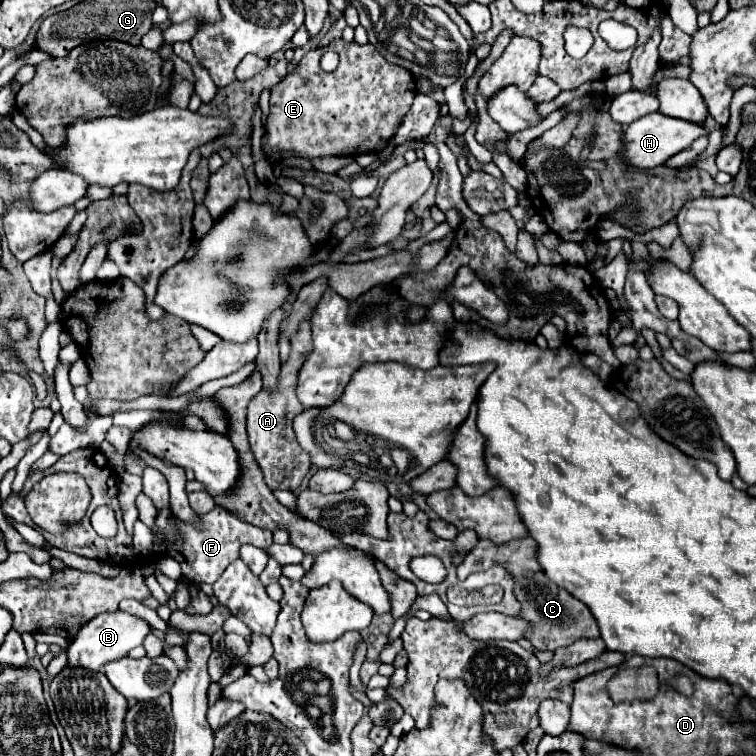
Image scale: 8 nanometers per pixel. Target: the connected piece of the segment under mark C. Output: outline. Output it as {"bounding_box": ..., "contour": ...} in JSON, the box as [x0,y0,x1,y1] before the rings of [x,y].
{"bounding_box":[457,537,599,651],"contour":[[[531,537],[515,539],[505,545],[493,545],[491,541],[481,539],[465,555],[465,561],[457,567],[457,577],[459,577],[459,581],[465,581],[471,573],[487,571],[493,565],[501,565],[517,581],[515,597],[517,597],[517,601],[521,601],[521,613],[517,617],[531,623],[531,629],[529,629],[529,633],[525,633],[525,639],[529,639],[535,649],[555,651],[559,647],[567,647],[567,645],[575,643],[577,639],[599,637],[599,627],[597,627],[597,621],[595,621],[593,613],[589,611],[589,607],[583,601],[571,597],[569,591],[551,583],[545,577],[545,573],[541,573],[541,565],[537,565],[537,543]]]}

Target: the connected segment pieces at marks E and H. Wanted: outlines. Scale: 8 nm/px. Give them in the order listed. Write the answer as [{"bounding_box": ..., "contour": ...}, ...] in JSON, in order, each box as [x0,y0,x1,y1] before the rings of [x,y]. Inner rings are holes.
[{"bounding_box":[263,39,415,157],"contour":[[[337,39],[329,47],[309,51],[295,71],[271,89],[271,113],[267,117],[263,149],[267,157],[279,157],[287,149],[309,157],[377,153],[391,141],[415,95],[413,75],[385,61],[373,45]],[[325,51],[339,55],[339,67],[331,73],[319,65]]]},{"bounding_box":[621,113,707,169],"contour":[[[651,113],[641,117],[639,121],[631,123],[625,133],[623,133],[623,151],[621,151],[621,161],[629,167],[637,169],[653,169],[657,165],[663,165],[671,155],[679,153],[681,149],[687,149],[697,137],[707,135],[707,129],[703,125],[693,125],[689,121],[673,119],[661,113]]]}]

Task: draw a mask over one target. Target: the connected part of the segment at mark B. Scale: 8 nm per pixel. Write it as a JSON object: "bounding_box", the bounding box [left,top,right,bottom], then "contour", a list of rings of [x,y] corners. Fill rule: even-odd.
{"bounding_box":[68,609,151,671],"contour":[[[117,609],[115,613],[101,613],[89,623],[85,623],[79,630],[77,637],[73,639],[72,656],[68,659],[70,667],[85,667],[91,671],[99,671],[107,661],[125,657],[133,647],[139,647],[143,639],[151,633],[151,627],[145,619],[125,613]]]}

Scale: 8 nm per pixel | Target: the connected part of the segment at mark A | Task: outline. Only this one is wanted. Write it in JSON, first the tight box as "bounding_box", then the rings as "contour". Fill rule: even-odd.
{"bounding_box":[247,309,313,491],"contour":[[[313,309],[309,311],[309,315],[305,317],[305,321],[301,321],[299,331],[293,335],[291,339],[291,351],[289,351],[289,359],[285,363],[281,363],[281,373],[279,373],[279,381],[277,381],[277,389],[269,391],[269,389],[261,389],[257,393],[257,397],[253,397],[253,401],[249,403],[247,409],[247,435],[249,435],[249,443],[253,449],[253,455],[265,475],[265,483],[269,485],[269,489],[287,489],[287,491],[297,491],[301,487],[301,483],[311,475],[311,463],[309,463],[309,453],[305,453],[301,449],[301,445],[295,439],[293,433],[293,417],[297,413],[301,413],[305,407],[297,401],[297,373],[301,371],[301,365],[305,363],[305,357],[309,355],[311,349],[311,333],[309,333],[309,317],[313,317]]]}

